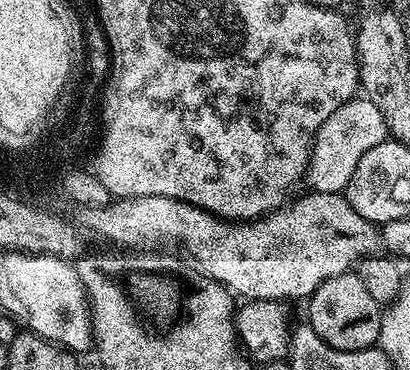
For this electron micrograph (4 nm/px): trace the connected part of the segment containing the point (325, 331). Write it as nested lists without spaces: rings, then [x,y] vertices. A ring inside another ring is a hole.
[[[355,272],[331,276],[313,295],[307,299],[309,318],[307,325],[331,348],[347,352],[371,350],[378,345],[381,337],[381,315],[383,307],[367,292],[367,284],[359,280]]]

